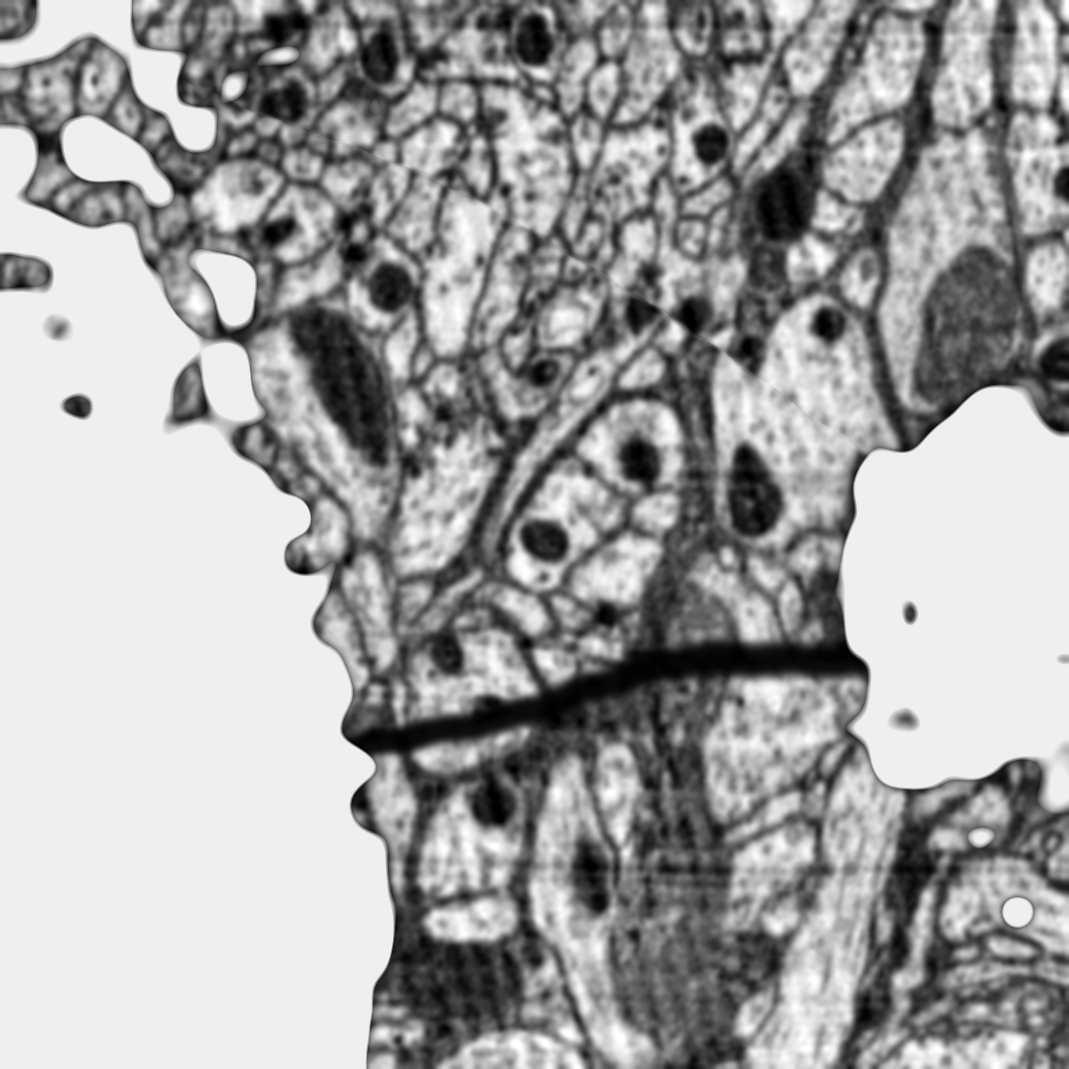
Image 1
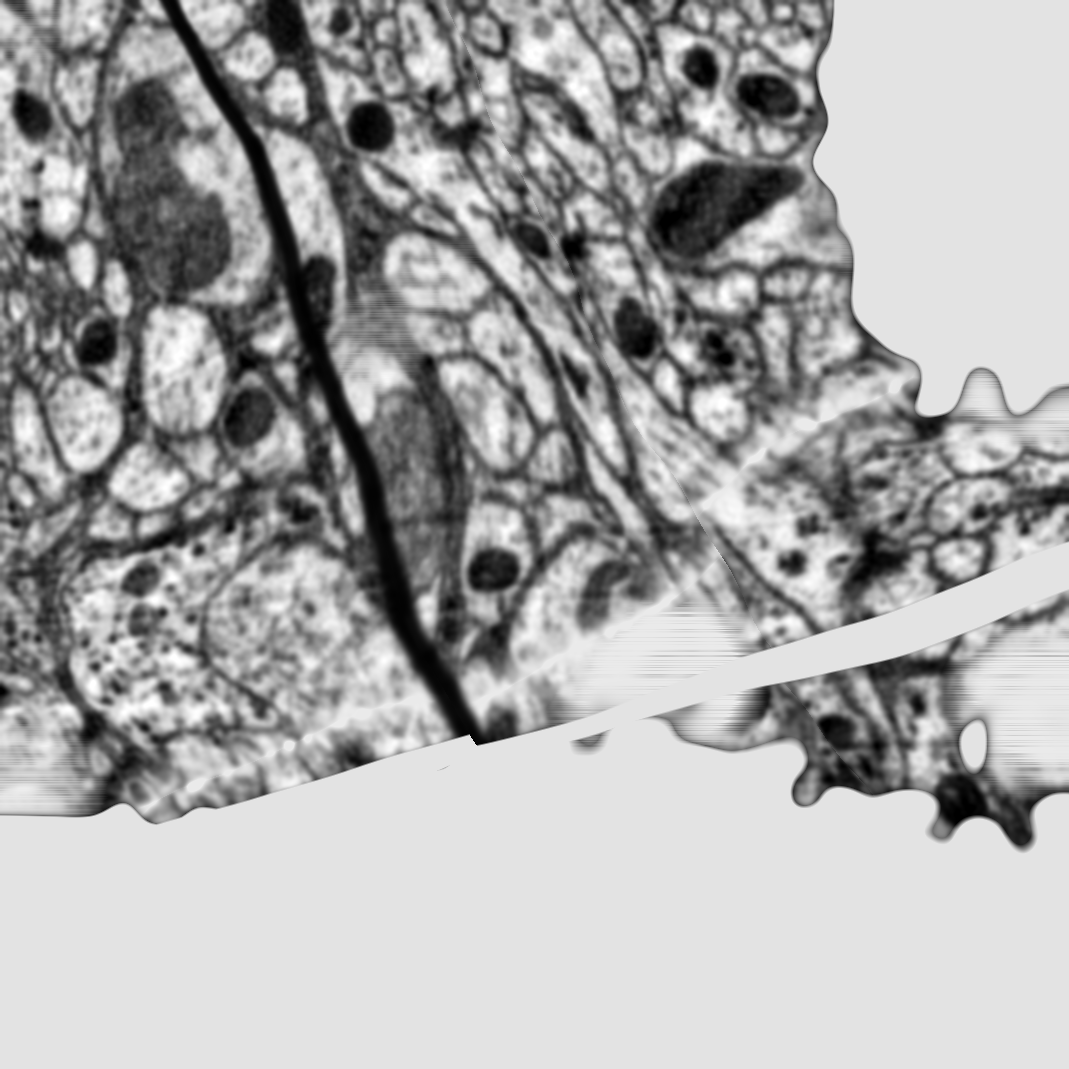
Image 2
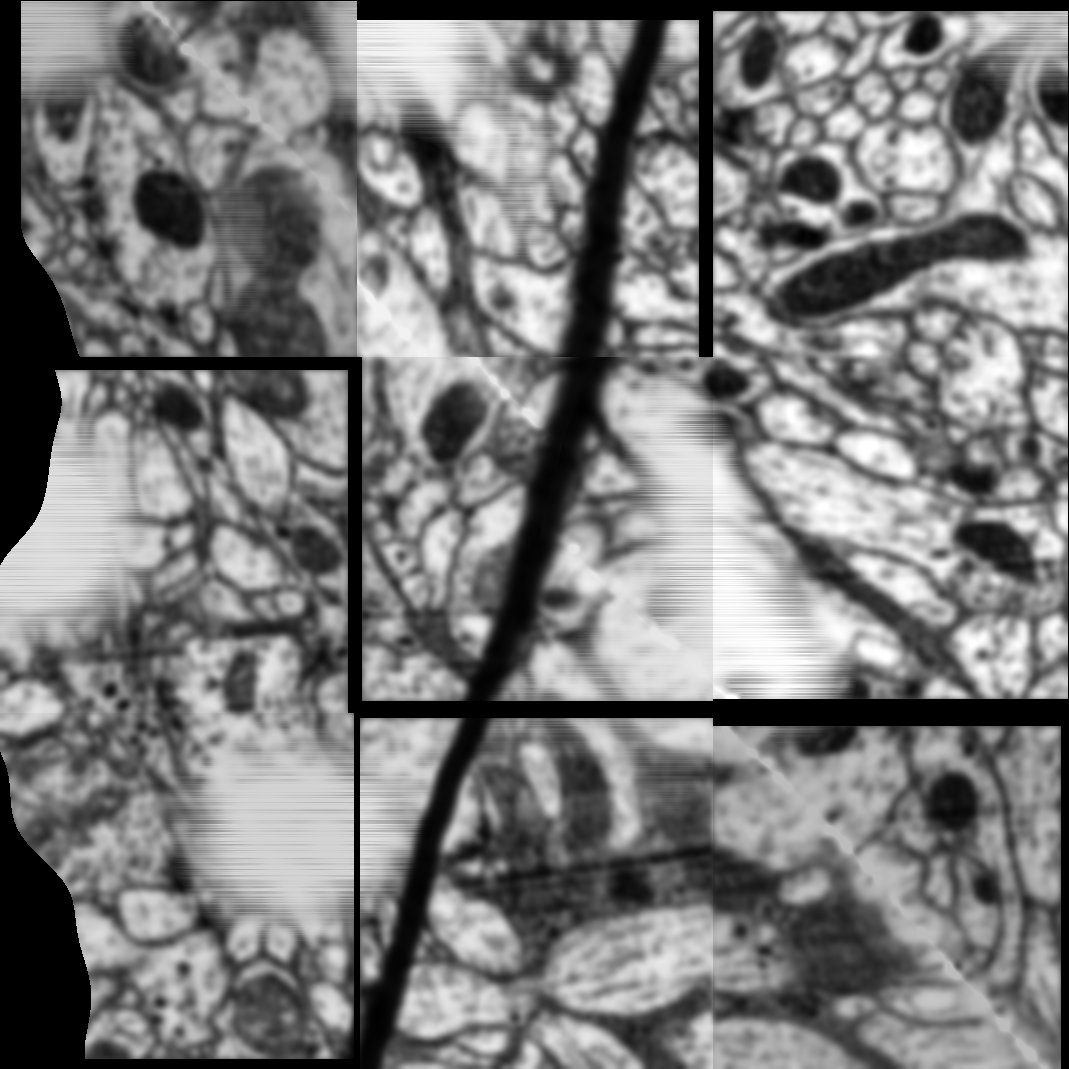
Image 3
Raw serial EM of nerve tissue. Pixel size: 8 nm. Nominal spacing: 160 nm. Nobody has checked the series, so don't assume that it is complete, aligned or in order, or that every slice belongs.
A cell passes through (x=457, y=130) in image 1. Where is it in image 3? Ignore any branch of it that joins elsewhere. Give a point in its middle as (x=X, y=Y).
(x=774, y=119)

